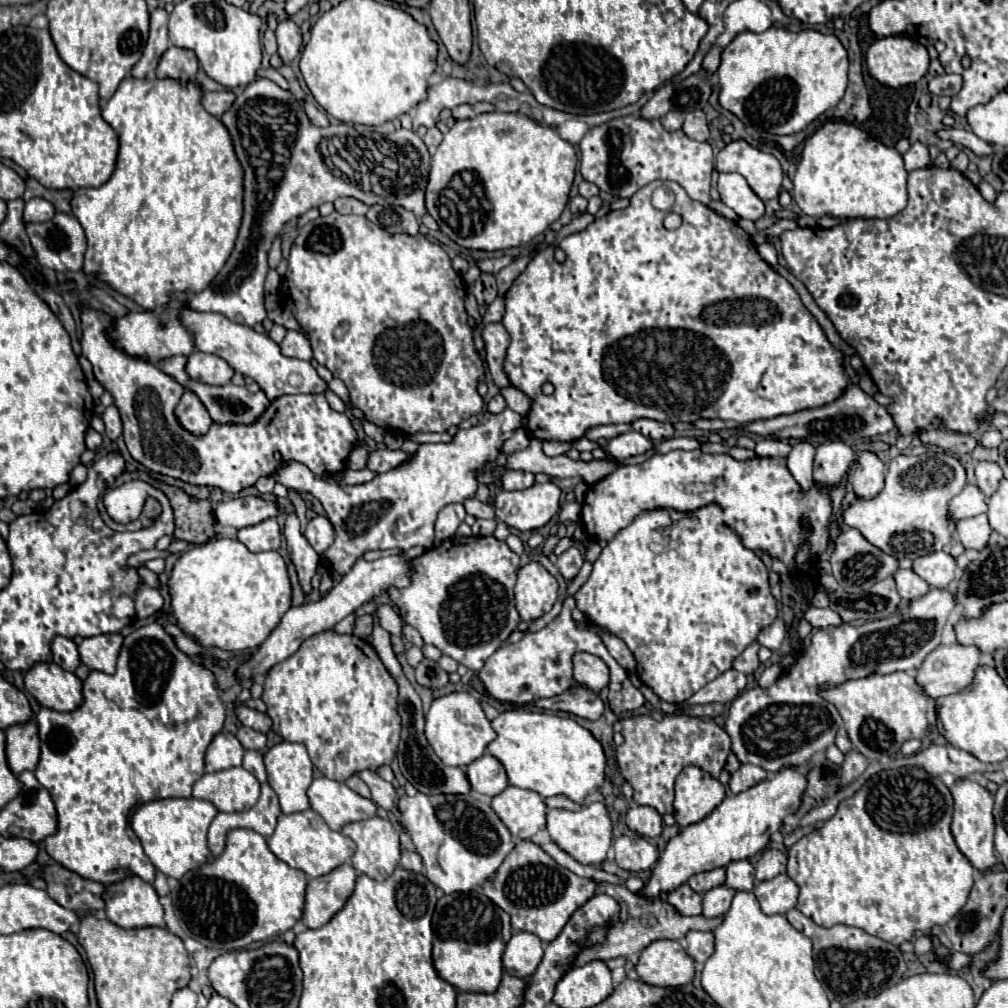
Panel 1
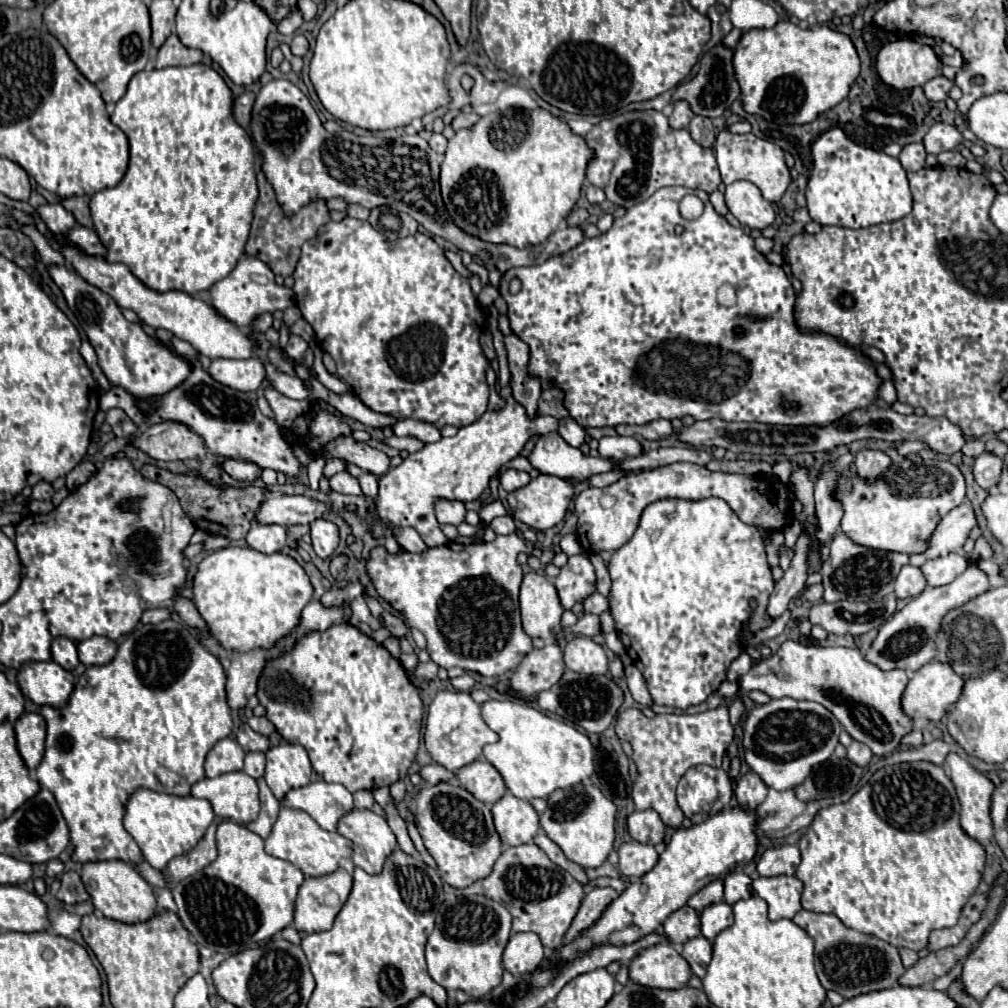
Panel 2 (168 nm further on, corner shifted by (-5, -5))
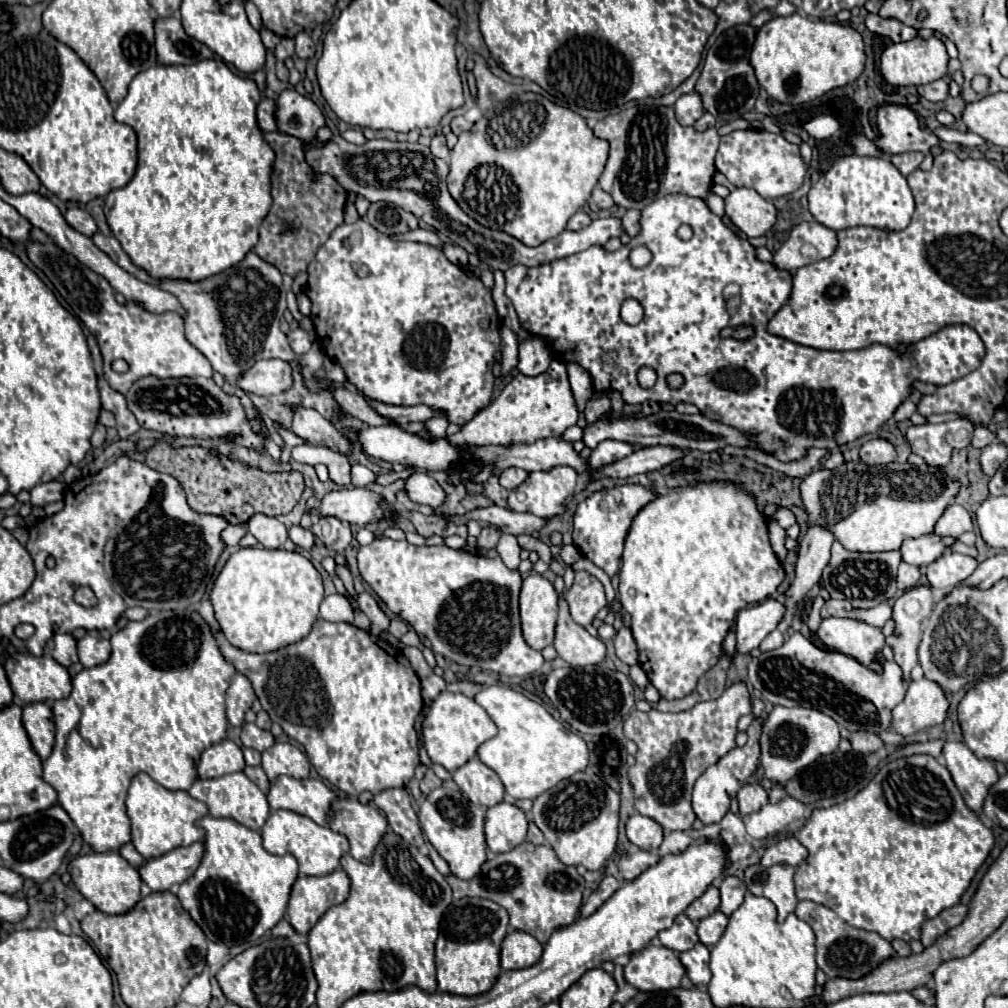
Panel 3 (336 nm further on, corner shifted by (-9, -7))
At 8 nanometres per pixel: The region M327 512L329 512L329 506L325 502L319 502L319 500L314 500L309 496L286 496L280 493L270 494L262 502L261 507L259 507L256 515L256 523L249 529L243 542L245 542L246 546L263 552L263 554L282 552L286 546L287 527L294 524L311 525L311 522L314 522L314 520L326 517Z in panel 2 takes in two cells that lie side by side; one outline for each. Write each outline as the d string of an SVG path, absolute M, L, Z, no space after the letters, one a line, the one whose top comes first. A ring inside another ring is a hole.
M275 493L268 495L262 502L256 515L256 523L279 524L286 528L294 524L311 525L314 520L326 517L327 512L329 506L312 497Z
M255 523L245 535L243 542L263 554L282 552L287 541L286 529L279 524Z

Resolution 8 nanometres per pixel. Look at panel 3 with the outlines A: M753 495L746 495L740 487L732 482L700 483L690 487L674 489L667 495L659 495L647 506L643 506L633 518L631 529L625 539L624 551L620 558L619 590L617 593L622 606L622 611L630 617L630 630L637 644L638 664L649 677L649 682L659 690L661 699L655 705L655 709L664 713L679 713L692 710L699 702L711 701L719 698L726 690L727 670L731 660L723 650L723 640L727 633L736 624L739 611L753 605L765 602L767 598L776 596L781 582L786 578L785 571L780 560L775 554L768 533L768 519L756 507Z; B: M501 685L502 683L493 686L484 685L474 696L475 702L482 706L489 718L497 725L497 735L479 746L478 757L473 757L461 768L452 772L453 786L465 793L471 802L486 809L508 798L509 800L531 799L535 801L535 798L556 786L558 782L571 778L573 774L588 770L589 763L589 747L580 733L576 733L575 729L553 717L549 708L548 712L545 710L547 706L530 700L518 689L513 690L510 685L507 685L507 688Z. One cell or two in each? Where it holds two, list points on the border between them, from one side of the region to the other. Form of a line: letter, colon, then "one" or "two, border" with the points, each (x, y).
A: two, border (723, 650), (717, 663), (698, 680), (692, 691), (677, 699), (661, 699)
B: two, border (477, 757), (500, 779), (507, 798)

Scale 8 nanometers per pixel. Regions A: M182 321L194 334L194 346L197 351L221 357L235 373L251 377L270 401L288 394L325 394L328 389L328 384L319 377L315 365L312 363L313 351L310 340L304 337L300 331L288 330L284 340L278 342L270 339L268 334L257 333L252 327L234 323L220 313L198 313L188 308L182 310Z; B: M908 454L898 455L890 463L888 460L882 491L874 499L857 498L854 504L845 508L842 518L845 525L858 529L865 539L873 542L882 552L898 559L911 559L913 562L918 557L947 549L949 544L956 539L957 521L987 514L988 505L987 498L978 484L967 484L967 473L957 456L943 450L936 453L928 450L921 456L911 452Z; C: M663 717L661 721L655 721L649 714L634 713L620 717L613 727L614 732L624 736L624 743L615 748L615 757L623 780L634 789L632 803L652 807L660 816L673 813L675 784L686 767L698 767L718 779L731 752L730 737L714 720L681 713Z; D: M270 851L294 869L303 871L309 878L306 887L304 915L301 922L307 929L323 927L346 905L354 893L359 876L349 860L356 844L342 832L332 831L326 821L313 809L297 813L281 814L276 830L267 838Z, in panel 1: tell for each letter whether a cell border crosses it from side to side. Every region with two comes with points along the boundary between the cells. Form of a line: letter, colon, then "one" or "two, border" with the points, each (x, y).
A: two, border (279, 342), (279, 349), (286, 356), (297, 357), (311, 362)
B: two, border (966, 483), (948, 504), (948, 514), (956, 522)
C: one
D: two, border (348, 862), (346, 861), (329, 872), (309, 880)

